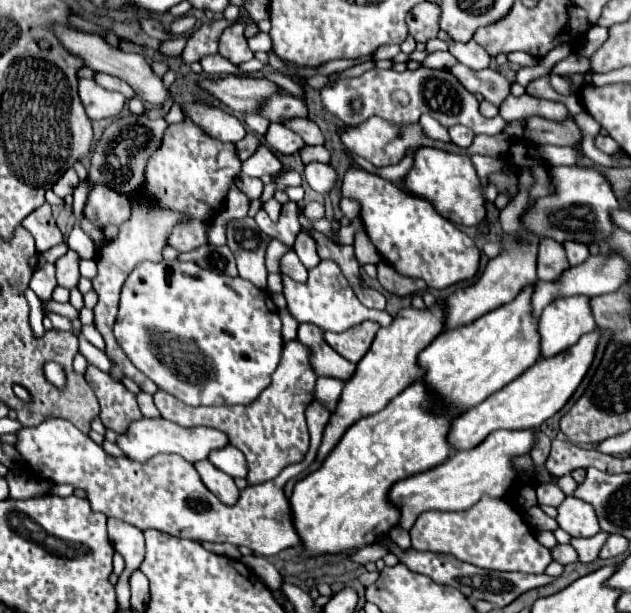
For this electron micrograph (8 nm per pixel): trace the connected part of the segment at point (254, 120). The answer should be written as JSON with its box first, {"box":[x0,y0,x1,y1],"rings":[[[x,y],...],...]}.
{"box":[246,113,270,135],"rings":[[[250,113],[250,115],[246,115],[246,125],[256,133],[256,135],[264,135],[266,133],[266,129],[268,129],[268,125],[270,125],[270,121],[266,121],[262,115],[258,115],[258,113]]]}

